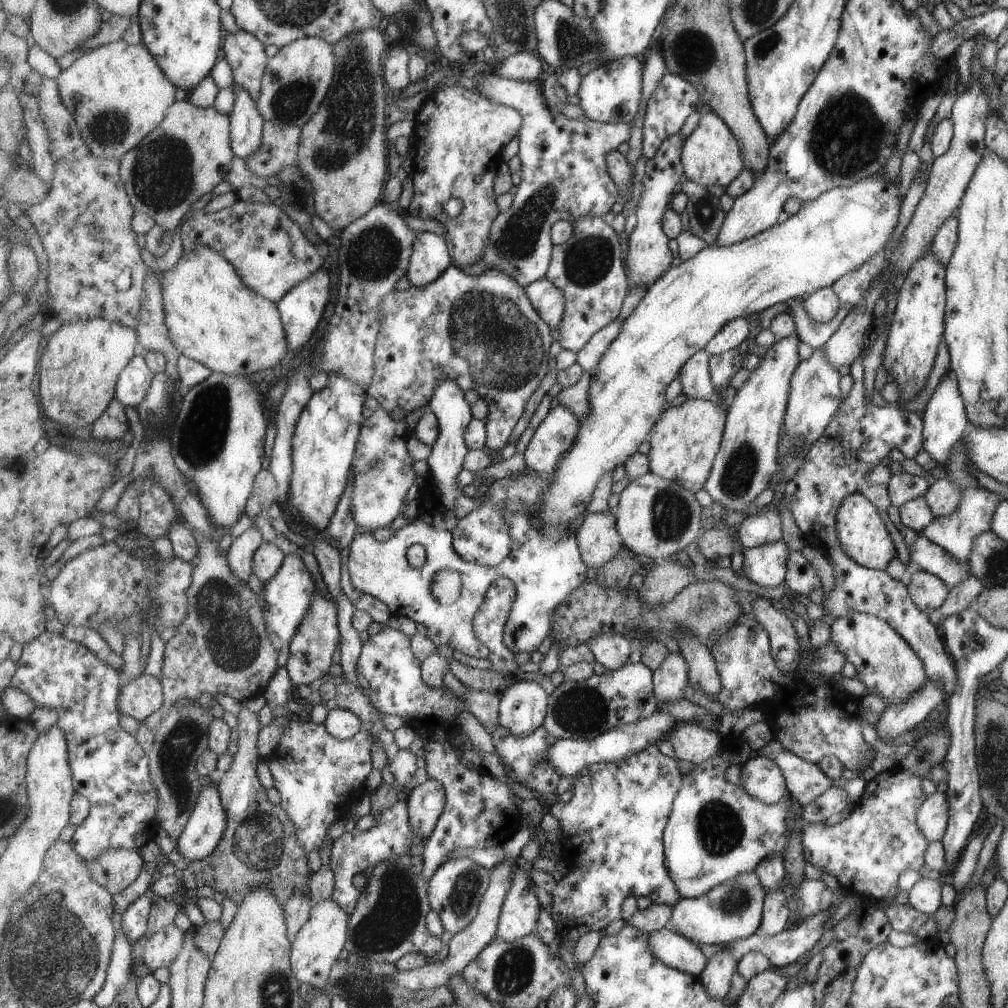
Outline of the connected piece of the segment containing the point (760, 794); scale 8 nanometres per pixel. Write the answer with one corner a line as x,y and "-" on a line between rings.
757,756
742,768
741,785
751,796
767,803
779,802
787,796
783,776
773,760

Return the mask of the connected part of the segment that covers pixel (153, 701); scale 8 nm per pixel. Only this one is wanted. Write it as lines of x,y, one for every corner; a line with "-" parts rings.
143,672
122,688
119,709
137,721
146,721
151,714
161,710
165,700
162,680

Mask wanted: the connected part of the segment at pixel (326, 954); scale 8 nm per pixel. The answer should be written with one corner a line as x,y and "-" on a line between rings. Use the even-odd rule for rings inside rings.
333,898
323,900
314,906
311,918
299,930
295,942
292,943
291,970
300,983
323,988
323,990
328,987
330,973
339,960
339,954
345,950
350,929
350,916

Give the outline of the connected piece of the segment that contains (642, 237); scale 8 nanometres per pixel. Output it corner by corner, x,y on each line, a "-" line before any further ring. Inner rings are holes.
679,133
667,138
654,158
646,162
646,171
642,178
643,189
641,197
632,214
632,222
629,227
628,256
626,272
632,286
654,284
671,269
673,264
673,252
669,248
669,236
664,230
663,218
667,210
671,209
671,203
675,194
681,191
685,181
686,171
683,165
683,148
689,136

